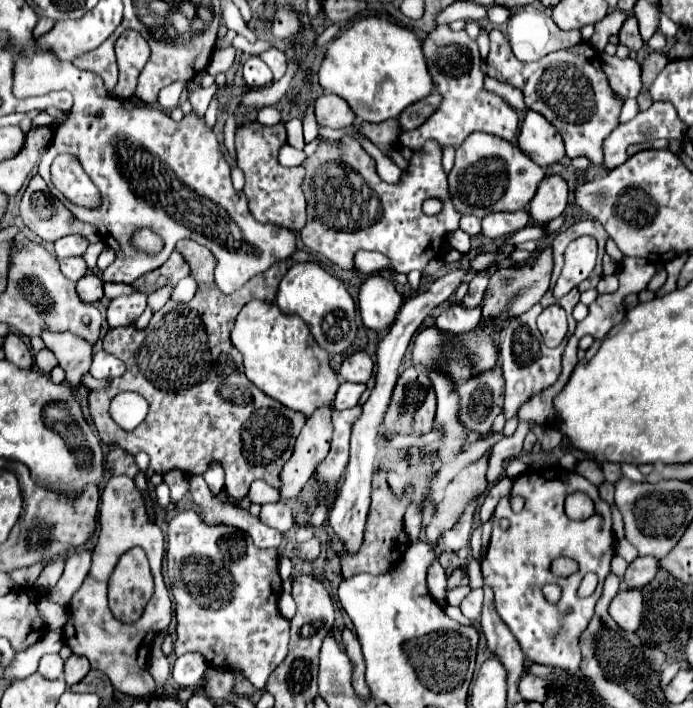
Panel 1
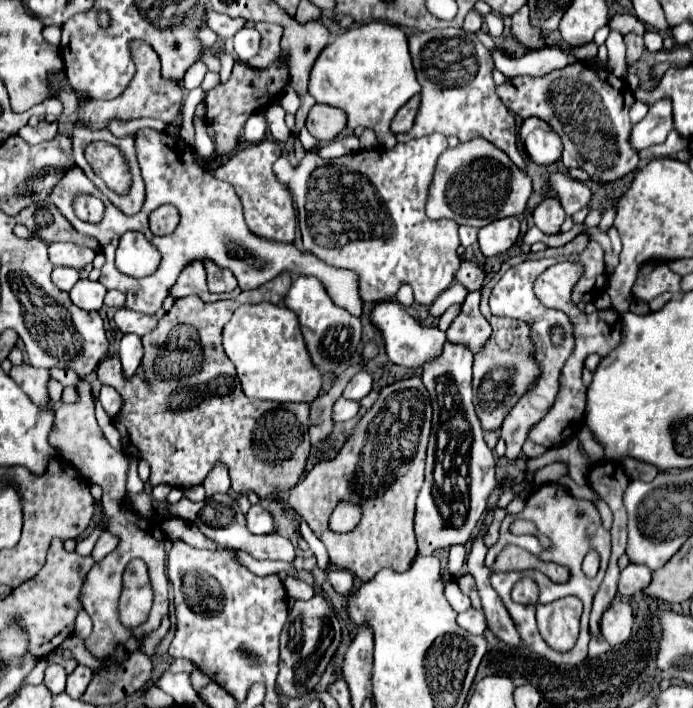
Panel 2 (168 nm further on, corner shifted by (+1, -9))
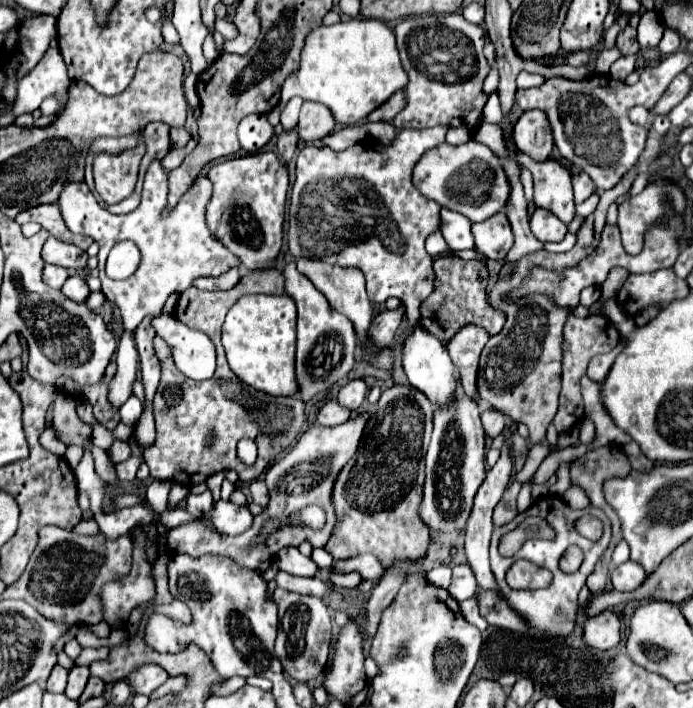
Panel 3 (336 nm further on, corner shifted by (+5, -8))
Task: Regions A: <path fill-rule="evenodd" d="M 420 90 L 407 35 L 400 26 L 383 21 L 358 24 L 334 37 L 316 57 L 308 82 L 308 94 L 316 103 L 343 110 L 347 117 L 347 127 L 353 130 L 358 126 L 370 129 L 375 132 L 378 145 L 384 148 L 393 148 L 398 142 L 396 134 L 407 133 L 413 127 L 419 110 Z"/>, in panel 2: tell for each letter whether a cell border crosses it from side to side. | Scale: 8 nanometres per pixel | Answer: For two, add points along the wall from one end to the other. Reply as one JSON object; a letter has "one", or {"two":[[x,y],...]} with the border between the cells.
{"A":{"two":[[419,95],[413,95],[394,114],[389,128],[395,134]]}}

